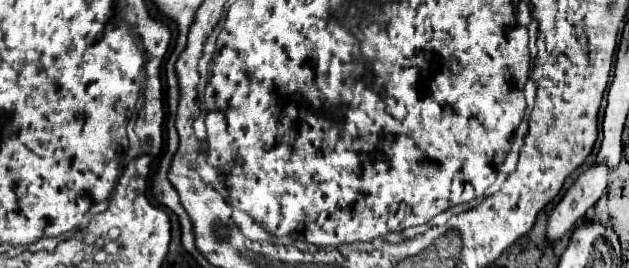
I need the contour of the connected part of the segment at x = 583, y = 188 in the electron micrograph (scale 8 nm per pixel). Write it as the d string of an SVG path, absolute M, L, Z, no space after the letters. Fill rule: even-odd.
M591 165L577 183L565 193L559 205L553 207L547 223L547 239L557 241L563 237L581 217L585 217L587 209L597 203L607 187L607 173L601 165Z

